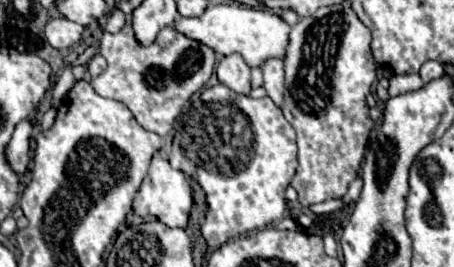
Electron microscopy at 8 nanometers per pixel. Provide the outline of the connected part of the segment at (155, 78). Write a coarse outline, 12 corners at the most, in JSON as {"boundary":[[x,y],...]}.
{"boundary":[[130,22],[104,32],[90,80],[160,136],[208,82],[212,48],[162,28],[140,46]]}

